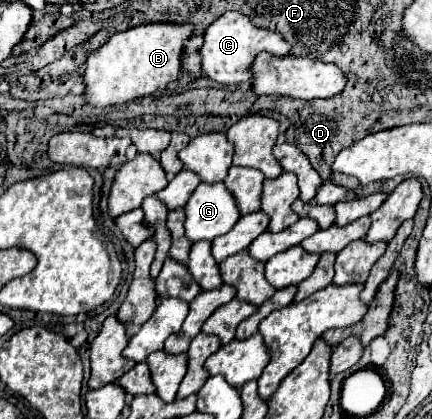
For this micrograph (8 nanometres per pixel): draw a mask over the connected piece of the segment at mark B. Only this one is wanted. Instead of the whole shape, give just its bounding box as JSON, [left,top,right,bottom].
[82,24,192,108]

